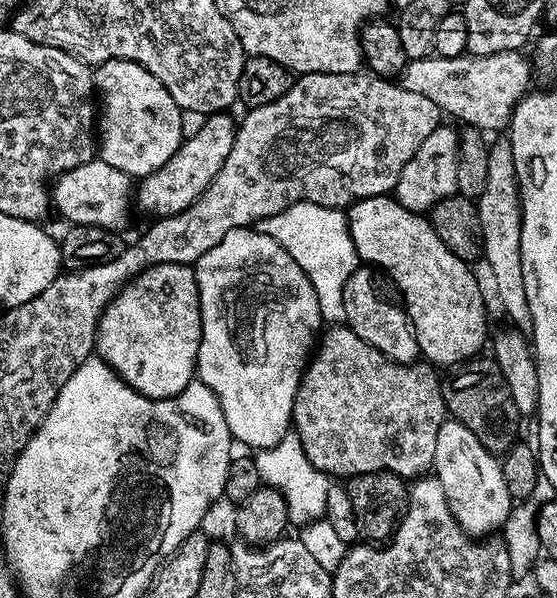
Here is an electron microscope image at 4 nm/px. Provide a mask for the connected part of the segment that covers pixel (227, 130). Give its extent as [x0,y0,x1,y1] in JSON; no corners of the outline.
[139,111,237,217]

